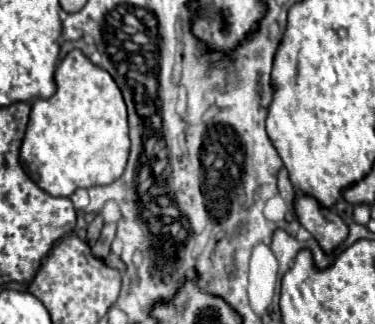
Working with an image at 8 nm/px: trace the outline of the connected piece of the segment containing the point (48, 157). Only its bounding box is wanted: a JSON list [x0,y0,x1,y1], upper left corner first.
[21,50,129,196]

